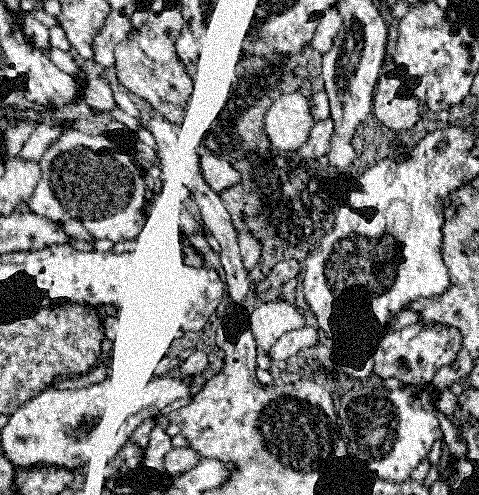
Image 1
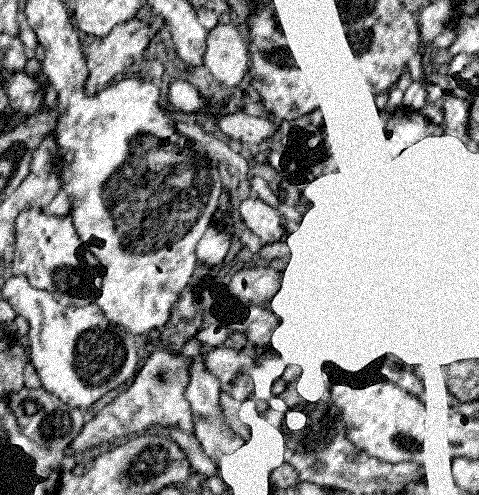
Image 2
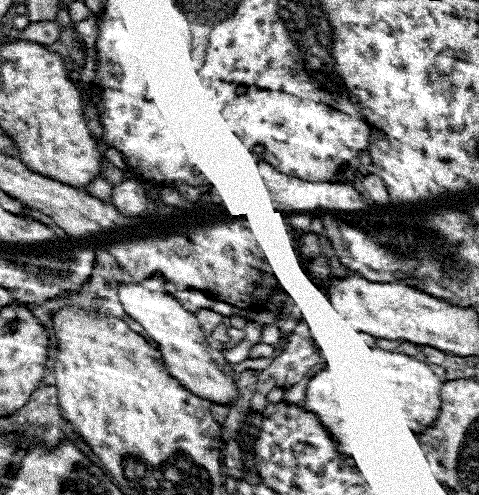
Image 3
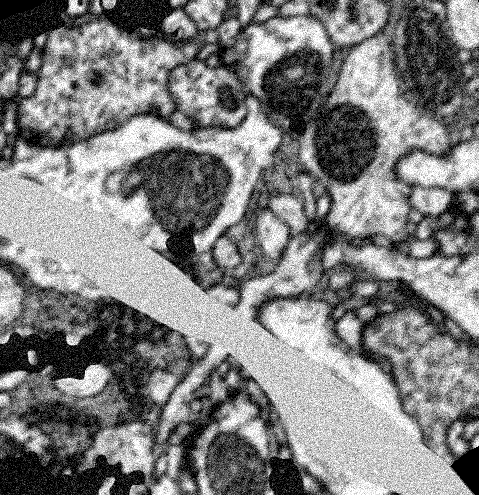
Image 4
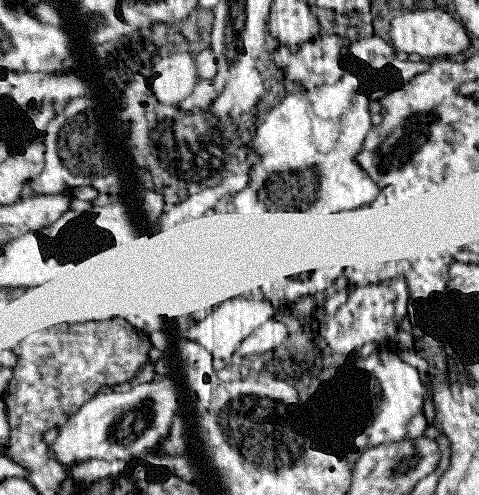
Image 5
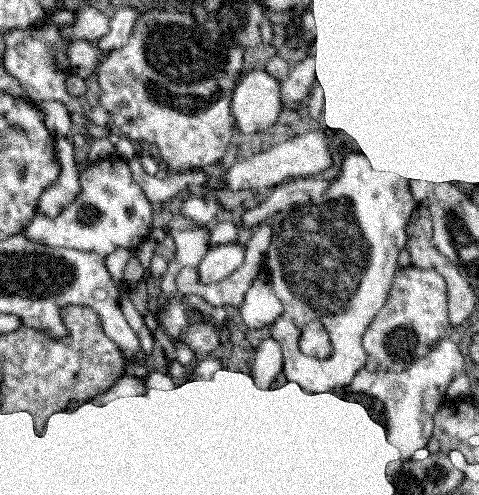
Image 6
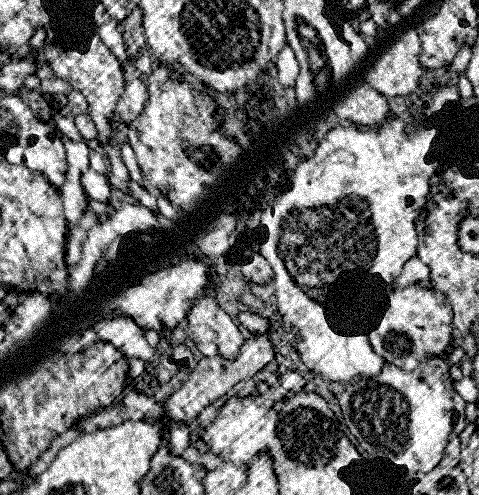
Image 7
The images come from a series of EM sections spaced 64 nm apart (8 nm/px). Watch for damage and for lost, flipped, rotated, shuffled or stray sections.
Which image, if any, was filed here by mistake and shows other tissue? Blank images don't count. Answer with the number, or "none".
3

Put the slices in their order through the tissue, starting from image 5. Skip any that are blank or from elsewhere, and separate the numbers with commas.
5, 1, 4, 7, 2, 6

